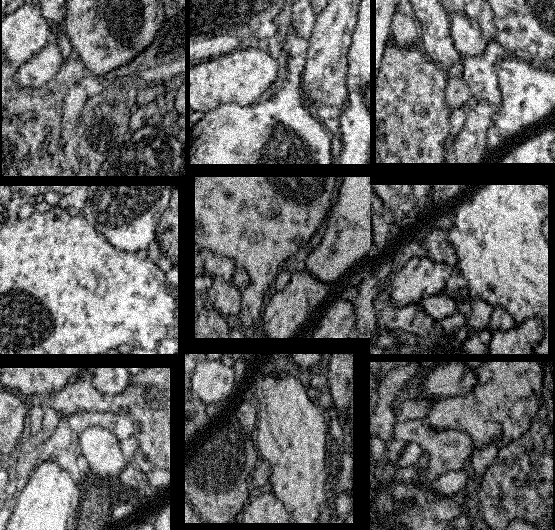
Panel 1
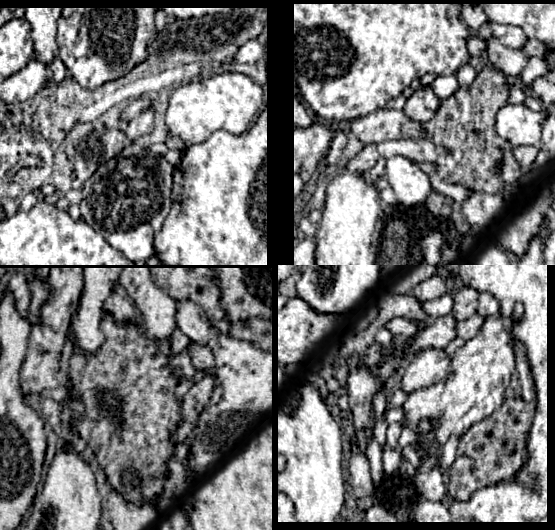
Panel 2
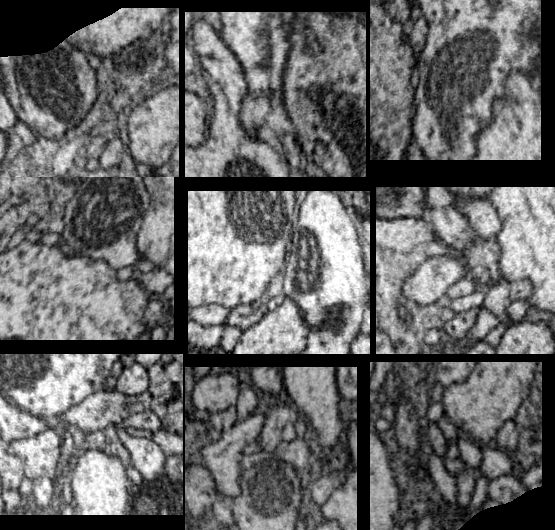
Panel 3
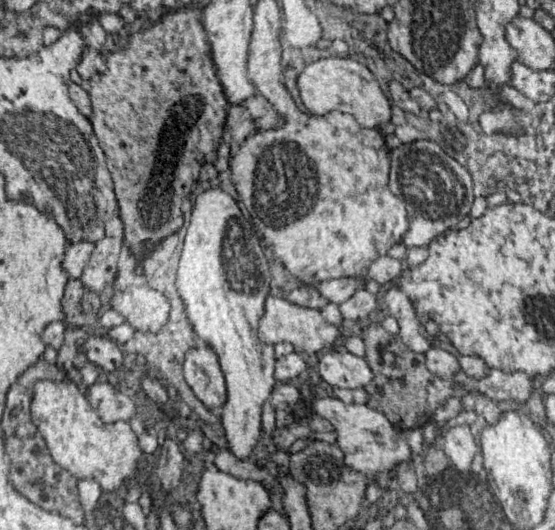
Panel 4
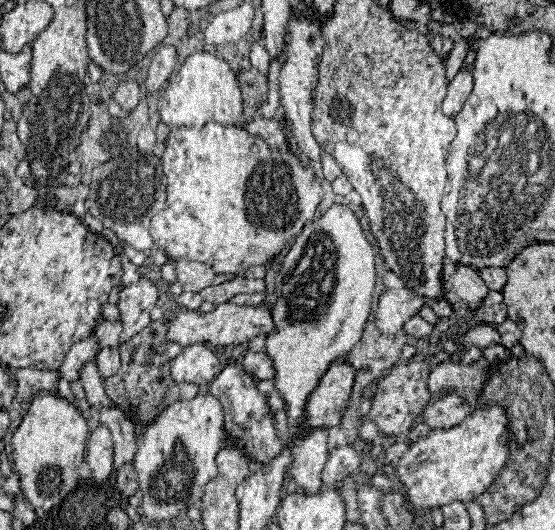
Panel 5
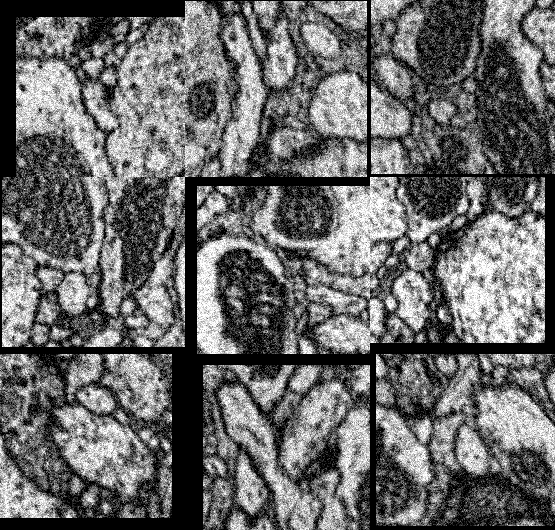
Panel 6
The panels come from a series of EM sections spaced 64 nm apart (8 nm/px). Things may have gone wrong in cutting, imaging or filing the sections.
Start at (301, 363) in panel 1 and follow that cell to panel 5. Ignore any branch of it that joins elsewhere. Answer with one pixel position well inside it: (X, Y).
(326, 404)

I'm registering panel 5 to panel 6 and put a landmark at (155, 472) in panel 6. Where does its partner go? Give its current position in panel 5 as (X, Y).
(387, 491)

